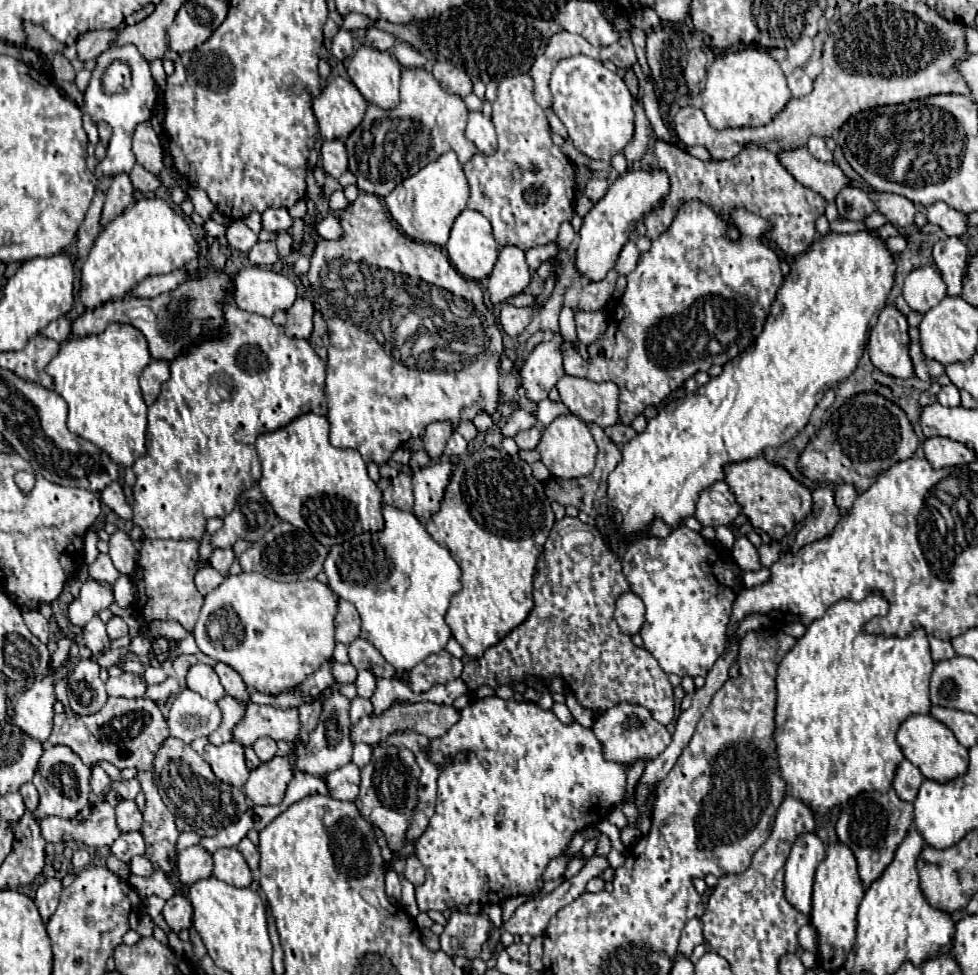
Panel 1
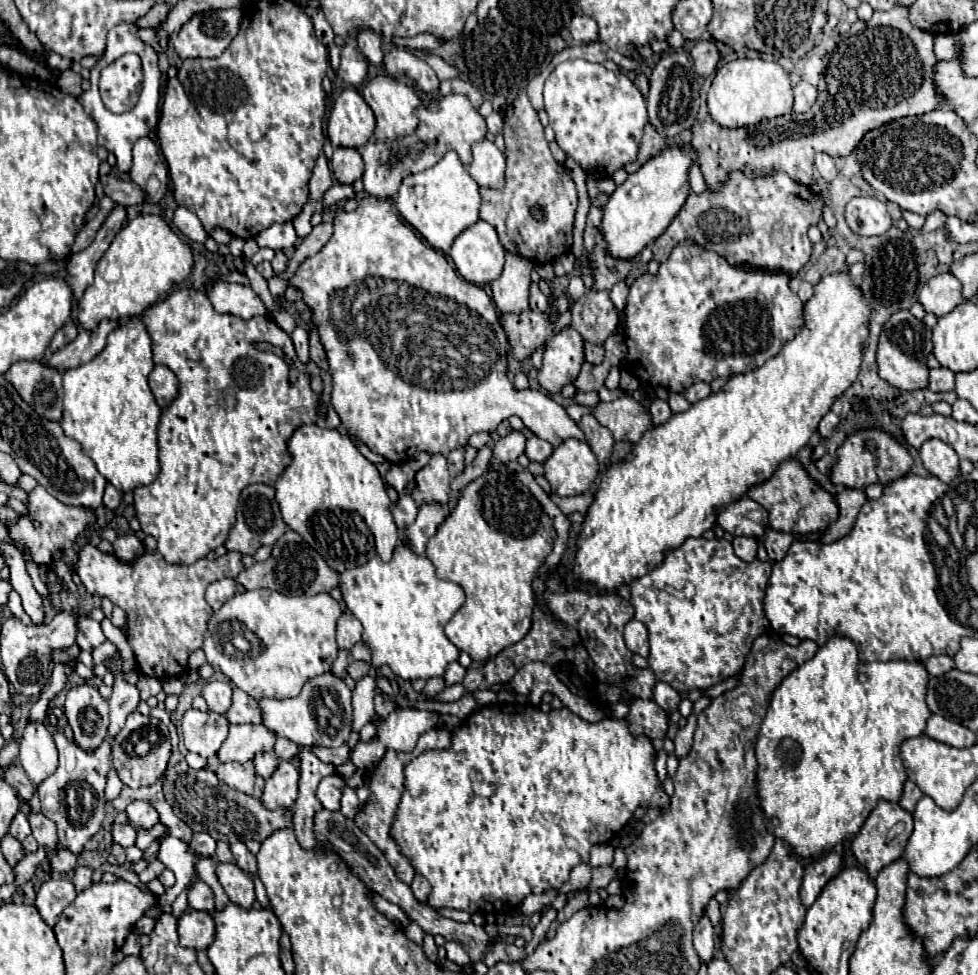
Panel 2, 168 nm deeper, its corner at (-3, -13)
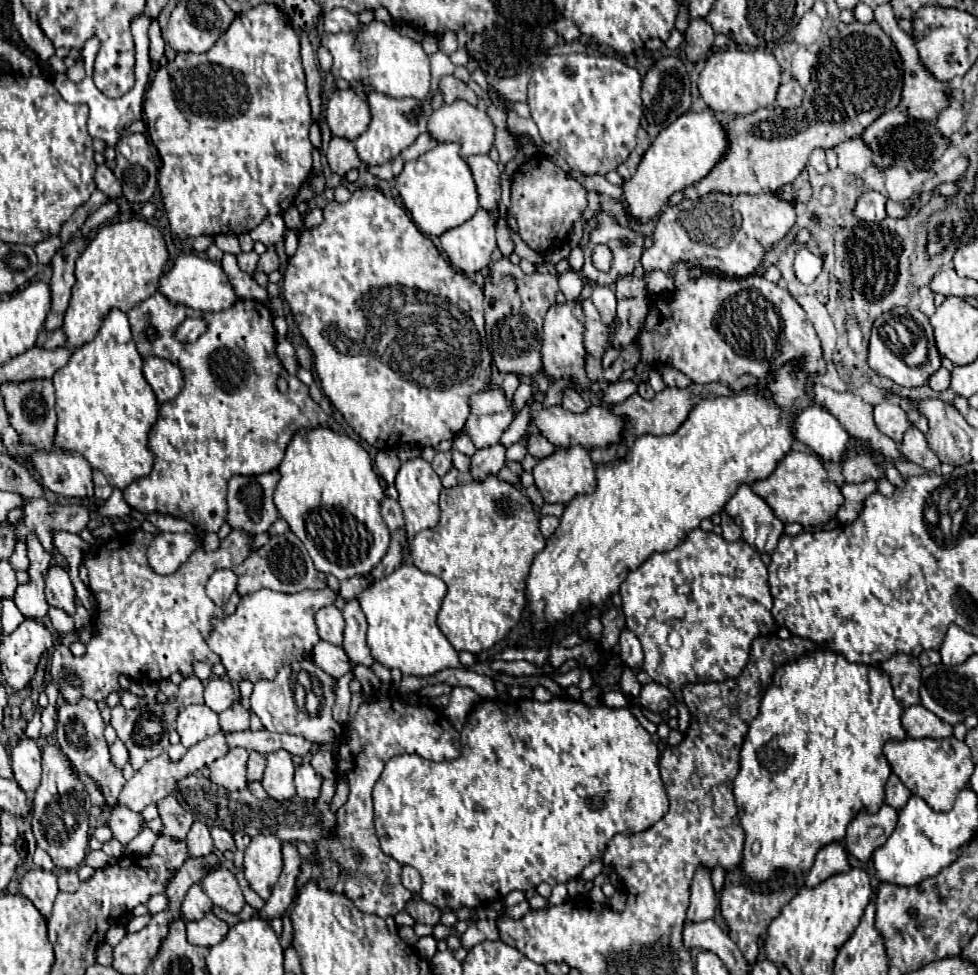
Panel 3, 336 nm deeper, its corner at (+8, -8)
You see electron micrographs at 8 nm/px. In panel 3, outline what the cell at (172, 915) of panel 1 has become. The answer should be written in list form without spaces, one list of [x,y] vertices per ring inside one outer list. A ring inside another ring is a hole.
[[[205,914],[201,920],[187,920],[187,942],[193,946],[215,946],[225,938],[225,930],[229,928],[223,920],[213,914]]]

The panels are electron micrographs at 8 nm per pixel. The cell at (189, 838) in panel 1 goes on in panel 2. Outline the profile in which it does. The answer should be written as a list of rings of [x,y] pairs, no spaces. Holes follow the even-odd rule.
[[[156,860],[139,874],[139,878],[143,883],[147,884],[152,879],[158,878],[165,868],[165,865],[161,861]]]

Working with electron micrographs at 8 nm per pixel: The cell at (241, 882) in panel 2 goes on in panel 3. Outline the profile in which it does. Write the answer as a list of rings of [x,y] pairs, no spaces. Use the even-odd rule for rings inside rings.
[[[229,868],[211,870],[201,880],[201,886],[215,906],[219,906],[231,914],[239,914],[243,910],[243,906],[245,906],[243,892],[239,888],[235,874]]]

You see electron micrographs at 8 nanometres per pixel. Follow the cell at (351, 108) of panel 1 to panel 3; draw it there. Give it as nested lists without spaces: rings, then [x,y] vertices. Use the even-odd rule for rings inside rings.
[[[335,90],[327,104],[327,124],[333,136],[355,140],[369,126],[369,104],[353,90]]]

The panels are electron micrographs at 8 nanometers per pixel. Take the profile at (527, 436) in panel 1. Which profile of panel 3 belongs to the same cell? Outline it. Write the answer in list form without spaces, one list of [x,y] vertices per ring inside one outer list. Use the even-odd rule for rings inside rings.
[[[529,434],[525,438],[525,446],[527,446],[527,452],[537,460],[549,456],[555,450],[555,446],[551,442],[547,442],[547,438],[541,438],[541,434]]]

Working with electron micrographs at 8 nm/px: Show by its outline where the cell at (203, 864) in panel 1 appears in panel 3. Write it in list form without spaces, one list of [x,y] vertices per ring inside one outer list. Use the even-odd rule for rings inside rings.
[[[193,884],[189,888],[189,892],[185,894],[185,900],[181,904],[181,912],[187,920],[197,920],[197,918],[203,918],[209,908],[211,908],[211,898],[205,894],[205,890],[201,888],[201,884]]]

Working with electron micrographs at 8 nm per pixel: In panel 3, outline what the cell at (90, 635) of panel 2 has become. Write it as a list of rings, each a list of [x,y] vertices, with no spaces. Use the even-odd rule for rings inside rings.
[[[51,566],[45,574],[45,596],[47,604],[53,608],[63,610],[69,616],[75,616],[75,590],[69,580],[69,574],[59,568]]]

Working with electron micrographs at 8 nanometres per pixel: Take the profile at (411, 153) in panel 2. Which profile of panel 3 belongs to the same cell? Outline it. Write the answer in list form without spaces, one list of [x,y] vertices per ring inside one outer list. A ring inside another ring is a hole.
[[[455,100],[453,104],[443,104],[433,110],[427,132],[439,144],[457,142],[461,146],[461,156],[487,154],[493,146],[493,124],[489,116],[465,100]]]

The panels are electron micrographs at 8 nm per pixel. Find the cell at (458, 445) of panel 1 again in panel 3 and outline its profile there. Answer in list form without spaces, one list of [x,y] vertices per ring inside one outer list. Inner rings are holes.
[[[439,450],[439,452],[435,454],[431,466],[433,466],[433,470],[435,470],[439,476],[445,476],[445,474],[449,472],[449,468],[453,466],[453,464],[451,464],[451,452],[449,452],[449,450],[447,450],[447,452],[441,452],[441,450]]]

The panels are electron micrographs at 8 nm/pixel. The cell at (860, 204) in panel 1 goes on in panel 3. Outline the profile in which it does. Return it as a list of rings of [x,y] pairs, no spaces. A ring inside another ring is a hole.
[[[863,192],[859,198],[857,198],[857,204],[855,204],[855,218],[859,220],[865,220],[865,222],[881,222],[887,214],[885,214],[885,196],[881,196],[879,192]]]

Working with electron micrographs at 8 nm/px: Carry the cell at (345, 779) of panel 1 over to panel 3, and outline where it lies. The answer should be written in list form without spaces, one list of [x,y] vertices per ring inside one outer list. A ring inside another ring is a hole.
[[[303,762],[295,770],[295,788],[297,788],[297,794],[301,798],[317,800],[319,790],[321,790],[321,782],[323,782],[323,776],[319,772],[315,772],[309,762]]]

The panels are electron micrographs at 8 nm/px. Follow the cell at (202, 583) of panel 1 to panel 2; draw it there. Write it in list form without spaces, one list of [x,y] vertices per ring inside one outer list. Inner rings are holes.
[[[220,579],[220,581],[214,581],[208,591],[206,591],[206,601],[212,605],[214,611],[218,611],[230,597],[234,597],[236,593],[236,581],[234,579]]]

